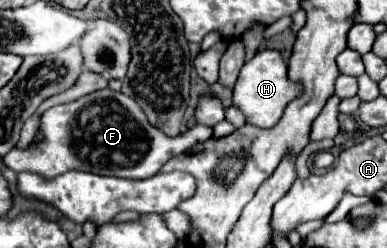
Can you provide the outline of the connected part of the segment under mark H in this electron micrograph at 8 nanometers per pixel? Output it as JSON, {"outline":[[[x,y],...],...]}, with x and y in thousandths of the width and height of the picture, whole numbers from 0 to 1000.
{"outline":[[[672,202],[651,242],[641,242],[625,266],[615,323],[605,339],[599,427],[610,427],[630,460],[636,500],[651,500],[667,516],[698,516],[724,484],[739,419],[760,403],[770,379],[775,379],[775,347],[744,323],[739,250],[729,242],[724,210]]]}

